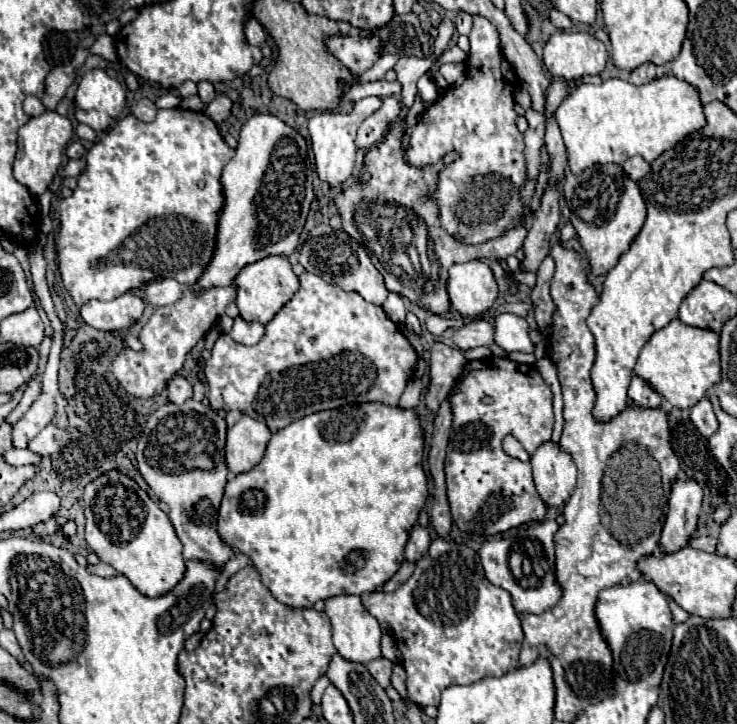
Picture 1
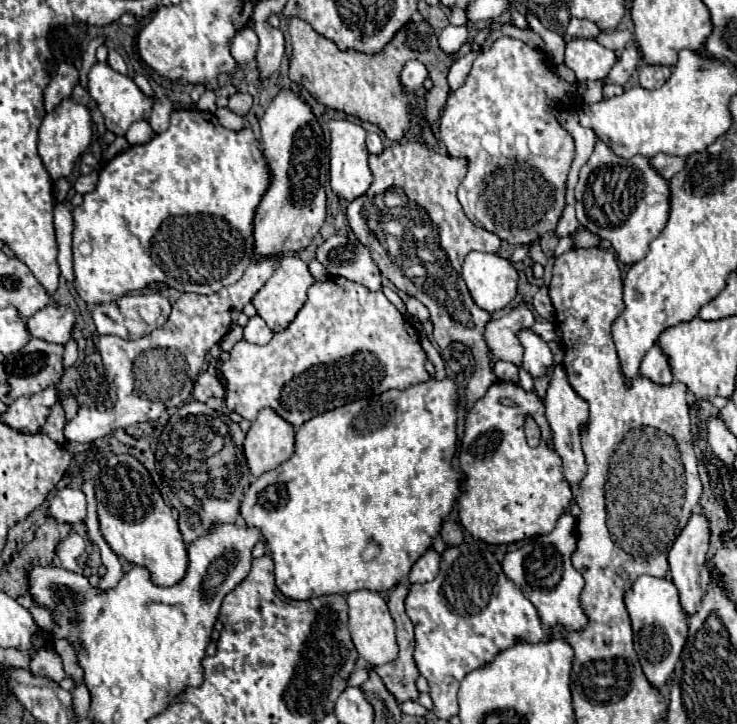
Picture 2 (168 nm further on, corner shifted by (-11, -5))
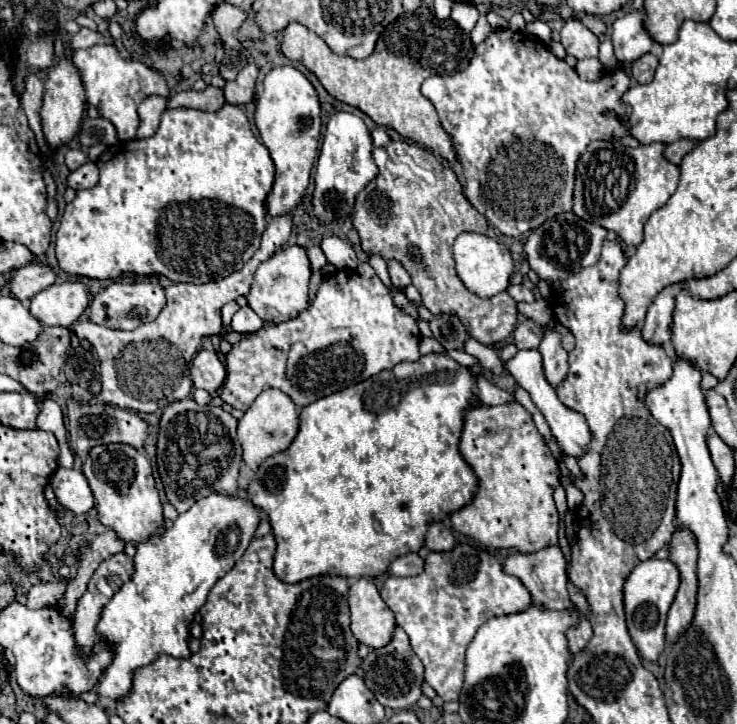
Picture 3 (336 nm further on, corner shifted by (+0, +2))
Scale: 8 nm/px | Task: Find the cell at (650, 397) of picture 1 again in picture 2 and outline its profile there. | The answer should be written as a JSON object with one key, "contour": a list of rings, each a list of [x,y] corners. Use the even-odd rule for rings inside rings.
{"contour":[[[655,343],[647,355],[641,361],[641,375],[647,375],[649,379],[655,379],[655,383],[671,383],[673,373],[667,361],[667,355],[661,351],[659,343]]]}

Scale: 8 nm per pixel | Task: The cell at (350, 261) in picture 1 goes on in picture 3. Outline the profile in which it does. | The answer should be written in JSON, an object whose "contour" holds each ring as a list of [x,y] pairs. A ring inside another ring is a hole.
{"contour":[[[328,236],[322,240],[320,244],[322,252],[326,254],[326,260],[336,266],[338,270],[356,270],[360,260],[352,248],[350,242],[344,242],[342,238],[338,236]]]}

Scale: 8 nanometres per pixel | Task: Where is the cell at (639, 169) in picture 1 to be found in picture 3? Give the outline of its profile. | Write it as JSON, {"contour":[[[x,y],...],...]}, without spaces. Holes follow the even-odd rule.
{"contour":[[[678,140],[678,142],[672,142],[672,144],[666,144],[664,146],[664,158],[668,160],[668,162],[672,162],[672,164],[680,164],[682,162],[682,158],[694,148],[694,144],[696,142],[690,142],[690,140]]]}

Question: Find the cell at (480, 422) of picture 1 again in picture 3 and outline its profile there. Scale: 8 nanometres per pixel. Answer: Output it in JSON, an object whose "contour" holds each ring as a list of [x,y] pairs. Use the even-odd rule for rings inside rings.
{"contour":[[[472,400],[464,414],[460,454],[474,470],[474,476],[478,478],[478,490],[470,504],[450,516],[454,530],[490,548],[516,548],[520,552],[536,552],[548,544],[558,542],[560,516],[554,506],[552,492],[560,484],[560,464],[554,460],[530,412],[522,404],[514,400],[502,406],[486,406],[480,400]]]}

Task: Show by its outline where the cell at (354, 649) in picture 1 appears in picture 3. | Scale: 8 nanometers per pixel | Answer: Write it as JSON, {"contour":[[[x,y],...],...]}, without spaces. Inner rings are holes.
{"contour":[[[358,578],[350,582],[348,606],[350,628],[360,644],[376,650],[390,642],[396,626],[394,614],[386,608],[372,580]]]}

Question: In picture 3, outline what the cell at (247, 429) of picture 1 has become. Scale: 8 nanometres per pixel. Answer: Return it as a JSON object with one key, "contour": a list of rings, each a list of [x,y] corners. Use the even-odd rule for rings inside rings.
{"contour":[[[266,390],[262,392],[254,404],[244,412],[238,420],[238,440],[244,450],[242,460],[250,470],[256,470],[266,458],[284,452],[298,432],[298,408],[294,402],[280,390]]]}

